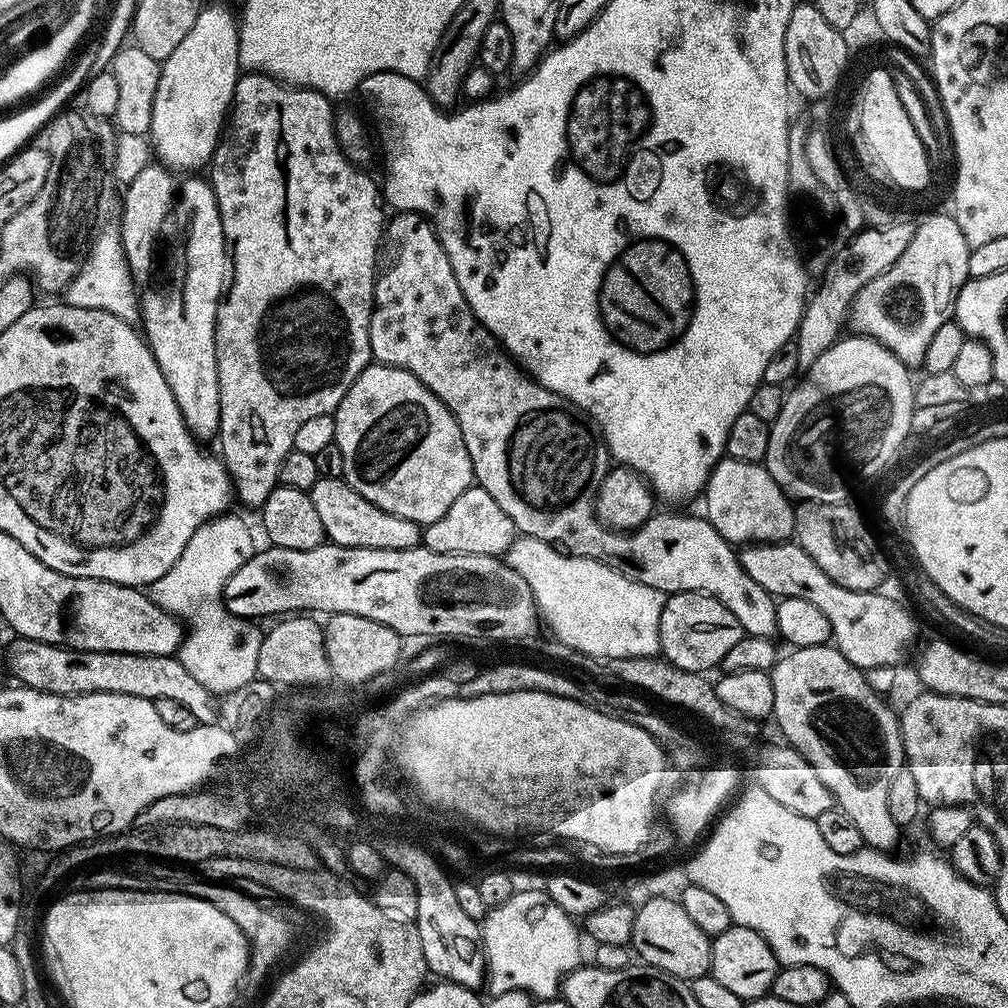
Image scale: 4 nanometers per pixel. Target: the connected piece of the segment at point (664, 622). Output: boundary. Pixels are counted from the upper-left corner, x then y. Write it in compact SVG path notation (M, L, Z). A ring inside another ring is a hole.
M677 592L664 601L660 615L660 652L665 660L682 670L704 674L715 664L723 665L726 653L745 634L738 618L722 602L704 592Z

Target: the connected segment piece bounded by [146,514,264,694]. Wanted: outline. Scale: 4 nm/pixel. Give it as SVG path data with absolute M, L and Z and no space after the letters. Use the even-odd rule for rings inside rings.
M221 514L207 520L194 538L186 542L182 558L162 574L154 583L147 585L148 597L162 610L182 621L186 631L180 643L178 658L197 682L213 694L227 694L247 689L257 679L258 650L262 650L264 632L259 623L251 619L230 614L222 599L226 582L252 557L252 532L240 516Z

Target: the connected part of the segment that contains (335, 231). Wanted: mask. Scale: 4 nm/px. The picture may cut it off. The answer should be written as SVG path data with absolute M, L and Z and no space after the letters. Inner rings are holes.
M248 72L248 73L247 73L247 74L244 74L244 75L241 75L241 77L240 77L240 79L239 79L239 80L237 80L237 81L236 81L236 89L235 89L235 90L234 90L234 94L233 94L233 95L232 95L232 107L231 107L231 109L230 109L230 111L229 111L229 113L228 113L228 115L227 115L227 117L226 117L226 127L225 127L225 129L224 129L224 131L223 131L223 133L222 133L222 135L221 135L221 137L220 137L220 142L219 142L219 144L217 144L217 146L216 146L216 152L215 152L215 153L214 153L214 155L212 155L212 158L211 158L211 161L210 161L210 173L211 173L211 172L212 172L212 176L211 176L211 175L210 175L210 183L211 183L211 186L212 186L212 192L213 192L213 194L215 194L215 196L216 196L216 201L217 201L217 202L218 202L218 210L219 210L219 211L220 211L220 217L221 217L221 218L222 218L222 234L223 234L223 235L224 235L224 242L225 242L225 244L227 244L227 245L229 245L229 246L230 246L230 283L229 283L229 284L228 284L228 285L227 285L227 288L226 288L226 291L225 291L225 293L224 293L224 295L223 295L223 297L222 297L222 299L221 299L221 302L220 302L220 305L219 305L219 306L218 306L218 314L217 314L217 315L216 315L216 365L217 365L217 366L218 366L218 386L219 386L219 387L220 387L220 430L219 430L219 433L218 433L218 441L219 441L219 440L220 440L220 449L218 449L218 452L219 452L219 455L220 455L220 456L221 456L221 457L222 457L222 459L223 459L223 462L224 462L224 468L225 468L225 469L226 469L226 471L227 471L227 472L228 472L228 476L229 476L229 477L230 477L230 479L232 479L232 487L233 487L233 489L234 489L234 496L235 496L235 499L236 499L236 500L237 500L237 501L239 501L239 500L241 500L241 502L242 502L242 503L244 503L244 504L245 504L245 506L246 506L246 507L248 507L248 508L256 508L256 510L260 510L260 509L263 509L263 506L264 506L264 503L265 503L265 502L266 502L266 498L270 498L270 494L271 494L271 493L272 493L272 491L274 491L274 489L275 489L275 488L277 488L277 487L278 487L278 485L279 485L279 484L280 484L280 467L281 467L281 466L282 466L282 462L283 462L283 461L284 461L284 459L285 459L285 458L286 458L286 454L290 454L290 453L291 453L291 452L293 452L293 450L294 450L294 449L295 449L295 448L296 448L296 447L297 447L297 444L296 444L296 435L298 435L298 434L299 434L299 432L300 432L300 431L302 431L302 430L303 430L303 428L304 428L304 427L306 427L306 426L307 426L307 424L308 424L308 423L310 423L310 422L311 422L311 420L316 420L316 419L318 419L318 418L319 418L319 416L328 416L328 417L331 417L331 416L332 416L332 415L333 415L333 413L335 413L335 410L336 410L336 407L337 407L337 406L338 406L338 405L339 405L339 404L340 404L340 403L341 403L341 402L342 402L342 398L343 398L343 397L344 397L344 396L345 396L345 394L346 394L346 393L347 393L347 392L348 392L348 391L349 391L349 390L350 390L350 386L351 386L351 385L352 385L352 384L353 384L353 383L354 383L354 382L355 382L355 381L356 381L356 379L357 379L357 378L358 378L358 374L362 374L362 370L363 370L363 369L364 369L364 368L367 368L367 367L368 367L368 365L369 365L369 363L370 363L370 361L371 361L371 360L372 360L372 351L371 351L371 350L370 350L370 318L371 318L371 317L372 317L372 310L373 310L373 307L374 307L374 293L375 293L375 290L376 290L376 277L377 277L377 275L378 275L378 267L377 267L377 268L376 268L376 255L378 255L378 254L379 254L379 252L380 252L380 240L381 240L381 244L382 244L382 237L383 237L383 236L384 236L384 235L385 235L385 232L386 232L386 215L385 215L385 216L384 216L384 212L383 212L383 210L382 210L382 209L380 209L380 200L381 200L381 204L382 204L382 192L381 192L381 189L380 189L380 188L379 188L379 187L378 187L378 184L377 184L377 181L376 181L376 184L375 184L375 182L374 182L374 181L372 181L372 180L371 180L371 178L370 178L370 177L368 177L368 176L367 176L367 174L366 174L366 173L364 173L364 171L365 171L365 169L364 169L364 168L363 168L363 167L360 167L360 166L357 166L357 165L355 165L355 164L353 164L353 163L352 163L352 161L351 161L351 160L348 160L348 159L347 159L347 158L346 158L346 154L345 154L345 153L344 153L344 152L343 152L343 150L342 150L342 149L340 149L340 143L339 143L339 142L338 142L338 138L337 138L337 137L336 137L336 112L335 112L335 111L334 111L334 107L333 107L333 108L332 108L332 104L333 104L333 101L332 101L332 100L331 100L331 99L329 99L329 97L327 97L327 96L323 96L323 95L322 95L322 94L321 94L321 93L320 93L320 92L315 92L315 91L314 91L314 90L313 90L313 88L294 88L294 87L292 87L292 85L290 85L290 84L282 84L282 83L280 83L280 81L279 81L279 80L276 80L276 79L275 79L275 78L274 78L274 77L273 77L273 76L266 76L266 75L264 75L264 73L262 73L262 72Z

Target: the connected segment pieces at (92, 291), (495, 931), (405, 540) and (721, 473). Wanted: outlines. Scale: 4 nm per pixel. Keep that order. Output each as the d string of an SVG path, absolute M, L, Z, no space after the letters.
M108 225L96 236L83 266L65 289L64 300L65 303L82 309L106 310L133 326L141 321L139 292L133 282L132 271L129 270L124 243L117 225Z
M517 890L510 898L506 898L506 902L502 902L502 906L487 909L487 916L482 921L482 935L484 938L484 962L486 965L486 988L492 996L498 994L506 994L506 990L522 990L527 992L529 996L536 1000L554 1000L561 995L564 977L575 968L581 967L580 960L580 936L582 940L582 932L576 929L577 921L566 914L566 910L562 910L562 906L558 906L558 902L554 902L548 897L547 891L540 892L524 892Z
M343 478L316 480L310 495L314 510L322 522L324 535L333 544L366 550L410 550L421 547L421 525L410 518L398 518L398 514L390 514L382 510L382 506L374 506L374 502L362 498L362 494L358 494L358 490L351 488Z
M720 460L704 486L702 501L708 507L706 518L733 546L779 544L796 531L796 508L793 501L774 482L764 464Z

